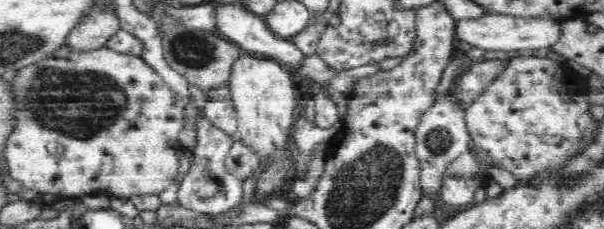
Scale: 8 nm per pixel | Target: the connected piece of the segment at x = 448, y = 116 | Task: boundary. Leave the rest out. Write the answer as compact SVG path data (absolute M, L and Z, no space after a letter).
M464 55L461 56L464 60L464 68L461 70L461 75L455 78L451 88L448 90L448 94L441 100L437 100L421 118L419 126L415 128L415 154L420 162L420 183L422 186L422 193L429 198L435 197L435 202L439 202L441 198L442 190L441 184L443 180L443 174L447 170L447 166L459 158L461 154L469 151L469 144L472 142L471 135L469 134L468 128L466 127L465 110L462 104L458 104L458 100L451 95L457 80L469 70L466 66L473 59L469 59Z

